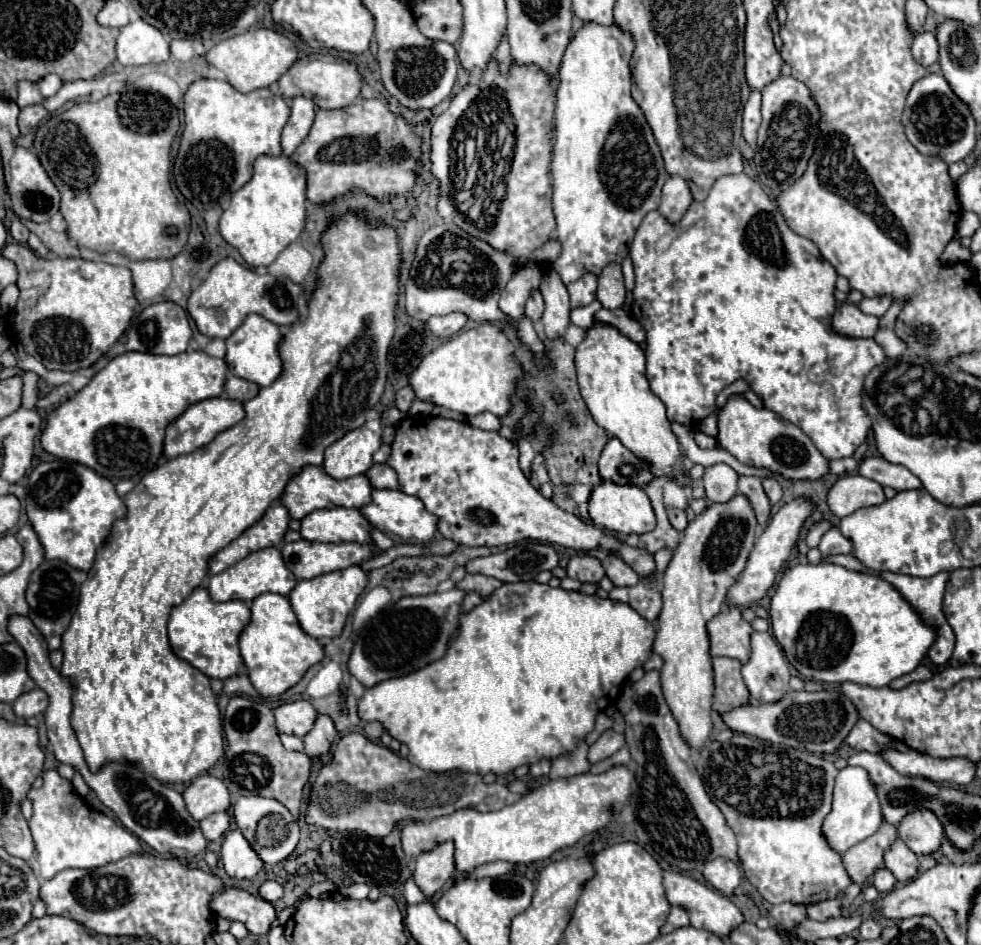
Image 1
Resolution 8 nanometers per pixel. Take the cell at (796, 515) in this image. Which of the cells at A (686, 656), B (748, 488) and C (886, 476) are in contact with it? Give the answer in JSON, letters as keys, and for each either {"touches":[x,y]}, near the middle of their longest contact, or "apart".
{"A":{"touches":[743,568]},"B":{"touches":[767,522]},"C":"apart"}

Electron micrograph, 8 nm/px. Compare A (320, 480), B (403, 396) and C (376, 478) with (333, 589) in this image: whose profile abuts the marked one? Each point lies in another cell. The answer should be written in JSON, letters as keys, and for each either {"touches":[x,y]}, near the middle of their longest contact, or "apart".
{"A":"apart","B":"apart","C":"apart"}

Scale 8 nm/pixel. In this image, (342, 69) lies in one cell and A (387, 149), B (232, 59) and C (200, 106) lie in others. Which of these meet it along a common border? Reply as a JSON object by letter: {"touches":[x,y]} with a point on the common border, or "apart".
{"A":{"touches":[338,107]},"B":{"touches":[287,70]},"C":{"touches":[282,95]}}

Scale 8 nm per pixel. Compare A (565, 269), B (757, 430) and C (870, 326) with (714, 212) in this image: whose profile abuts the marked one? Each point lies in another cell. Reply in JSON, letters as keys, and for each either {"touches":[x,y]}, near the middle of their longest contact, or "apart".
{"A":{"touches":[637,229]},"B":{"touches":[801,429]},"C":{"touches":[840,333]}}

